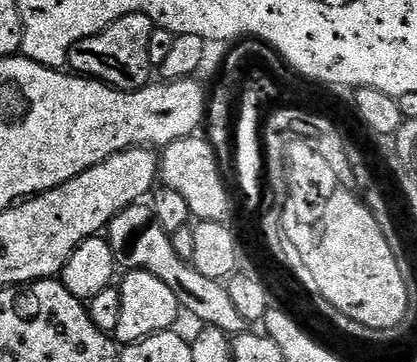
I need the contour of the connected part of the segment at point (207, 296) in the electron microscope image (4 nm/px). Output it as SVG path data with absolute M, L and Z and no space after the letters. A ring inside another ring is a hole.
M143 201L128 205L116 217L112 217L110 226L104 232L104 238L109 243L114 262L126 271L147 271L156 273L172 293L176 293L178 306L183 312L195 315L199 324L216 327L227 333L241 333L247 330L244 317L236 309L236 304L228 297L225 286L212 277L204 277L200 269L196 269L189 259L182 259L176 249L172 249L170 232L156 221L156 213L149 202Z

